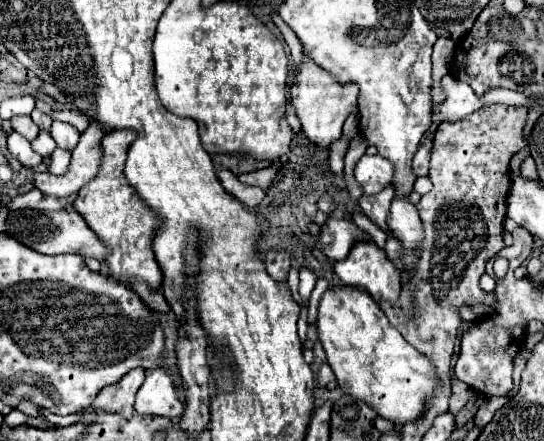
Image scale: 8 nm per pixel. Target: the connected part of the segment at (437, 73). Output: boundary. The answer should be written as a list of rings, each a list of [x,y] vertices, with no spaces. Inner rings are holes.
[[[439,38],[433,46],[433,88],[431,88],[431,116],[437,112],[437,104],[441,104],[441,76],[449,74],[449,66],[455,54],[455,42],[451,38]]]

